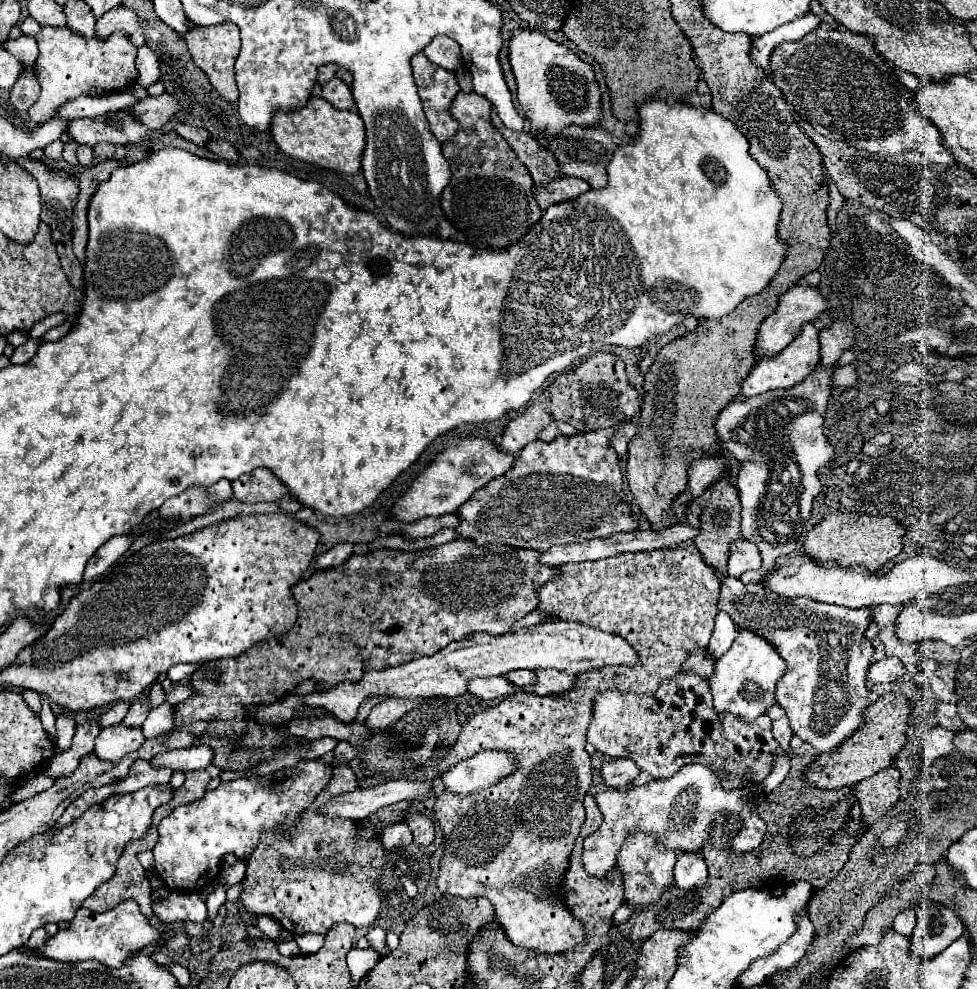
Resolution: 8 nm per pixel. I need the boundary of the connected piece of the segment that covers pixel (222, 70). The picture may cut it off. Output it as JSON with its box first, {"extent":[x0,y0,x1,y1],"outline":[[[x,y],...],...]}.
{"extent":[184,23,240,103],"outline":[[[220,23],[220,25],[212,25],[212,27],[192,27],[184,37],[186,37],[186,45],[188,45],[188,51],[190,51],[196,67],[200,67],[208,75],[212,87],[220,93],[222,99],[226,99],[228,103],[236,103],[238,87],[234,81],[234,61],[240,51],[238,27],[234,23]]]}

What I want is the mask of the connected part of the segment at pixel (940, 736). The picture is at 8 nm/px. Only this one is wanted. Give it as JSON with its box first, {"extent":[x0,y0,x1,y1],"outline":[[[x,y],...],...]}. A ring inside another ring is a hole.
{"extent":[920,727,954,767],"outline":[[[934,727],[922,743],[922,751],[920,751],[920,759],[924,767],[930,767],[938,757],[946,757],[954,751],[952,747],[952,739],[954,739],[954,731],[944,729],[944,727]]]}

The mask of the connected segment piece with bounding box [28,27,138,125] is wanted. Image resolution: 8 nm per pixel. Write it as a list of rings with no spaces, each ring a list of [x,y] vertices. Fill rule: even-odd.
[[[42,27],[36,33],[36,41],[40,47],[40,55],[36,59],[38,67],[38,81],[42,85],[42,93],[38,101],[30,107],[28,117],[34,123],[44,123],[52,119],[62,103],[68,99],[76,99],[78,95],[96,95],[96,93],[114,93],[116,89],[124,89],[136,81],[136,47],[128,43],[126,35],[112,35],[112,39],[80,39],[68,27]]]

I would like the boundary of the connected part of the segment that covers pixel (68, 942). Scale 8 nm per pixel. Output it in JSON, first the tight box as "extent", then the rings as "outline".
{"extent":[22,901,162,967],"outline":[[[124,901],[116,909],[108,913],[92,913],[88,909],[80,909],[76,913],[76,919],[68,925],[68,929],[60,929],[54,937],[48,937],[42,947],[30,949],[22,947],[30,955],[40,955],[52,961],[62,961],[62,963],[78,963],[86,959],[96,959],[106,967],[120,967],[130,951],[144,949],[146,945],[154,943],[162,933],[156,931],[148,919],[140,913],[136,901]]]}

